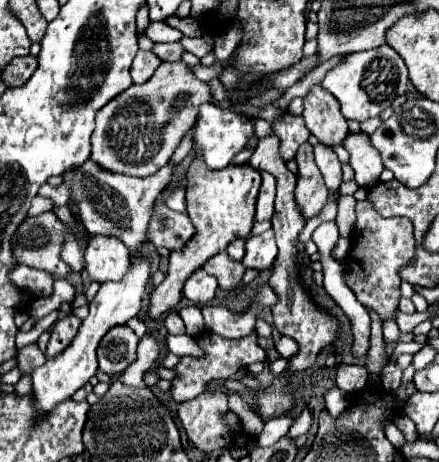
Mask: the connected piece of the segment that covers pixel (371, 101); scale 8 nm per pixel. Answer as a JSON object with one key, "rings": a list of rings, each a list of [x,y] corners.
{"rings":[[[383,44],[373,50],[347,54],[337,66],[333,66],[327,72],[327,76],[323,78],[321,84],[325,90],[329,90],[339,100],[341,114],[347,120],[363,122],[367,118],[379,116],[379,112],[383,108],[389,108],[397,96],[405,94],[409,76],[407,76],[407,66],[397,56],[397,52],[391,46]]]}

